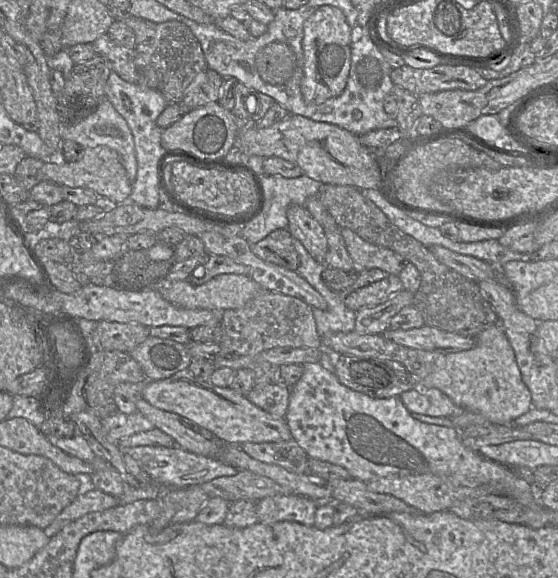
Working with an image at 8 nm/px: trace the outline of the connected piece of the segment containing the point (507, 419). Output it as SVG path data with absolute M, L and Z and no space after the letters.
M499 324L483 330L475 338L476 343L469 350L447 354L440 353L434 365L434 371L425 378L418 380L417 385L424 388L439 389L456 405L464 409L461 415L448 417L453 421L454 427L457 429L464 429L471 425L481 425L484 423L513 424L516 418L532 408L532 396L522 381L514 350Z

